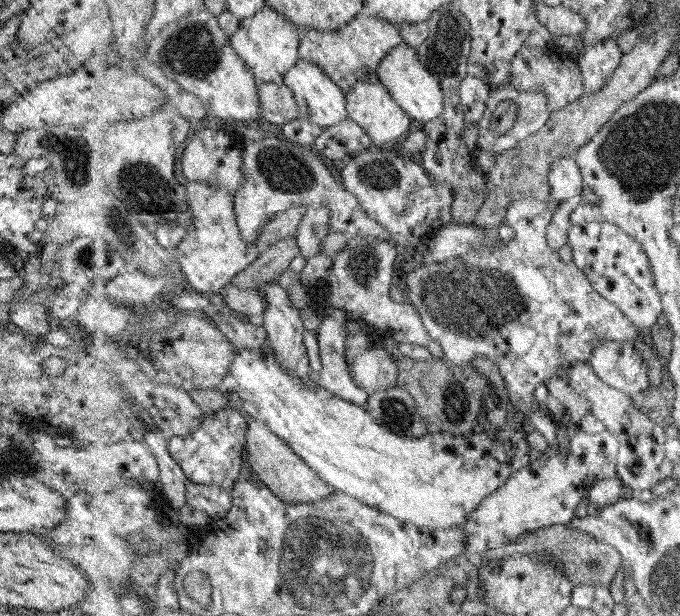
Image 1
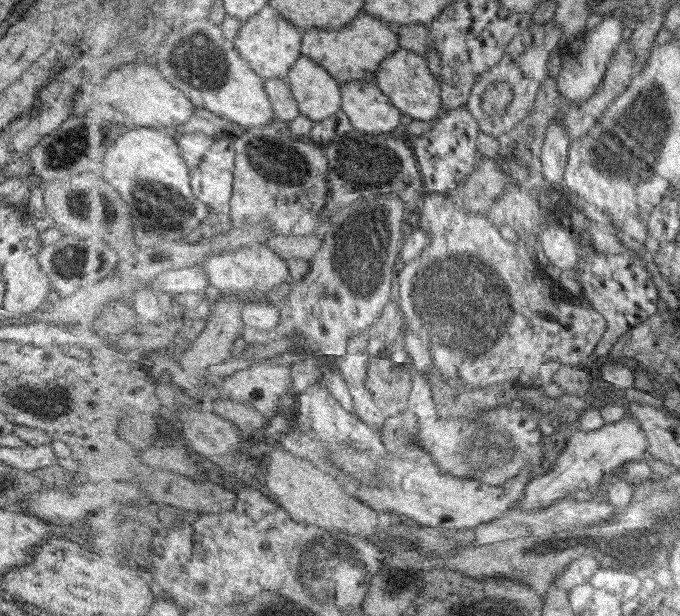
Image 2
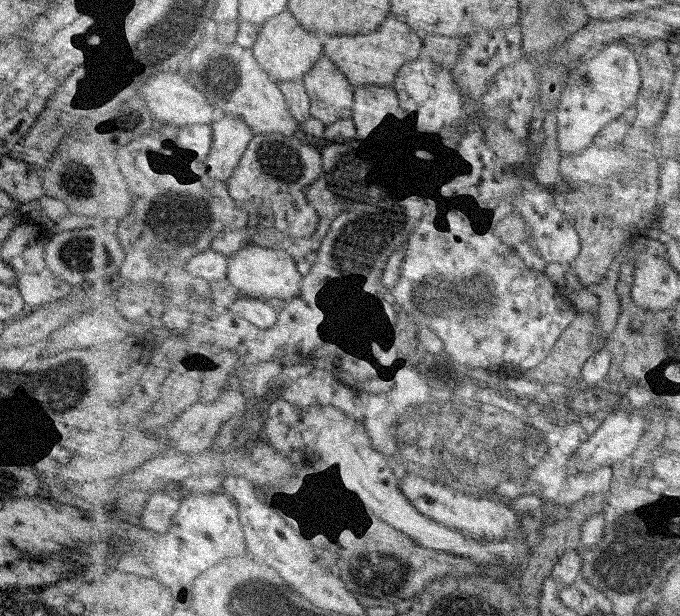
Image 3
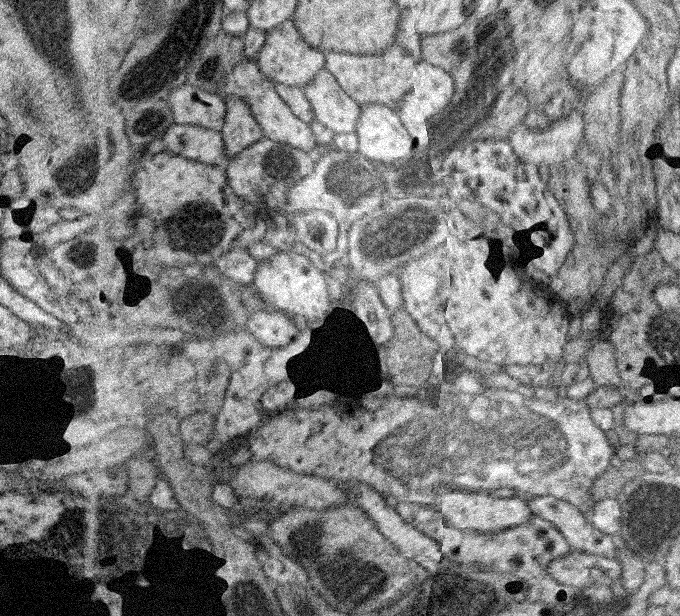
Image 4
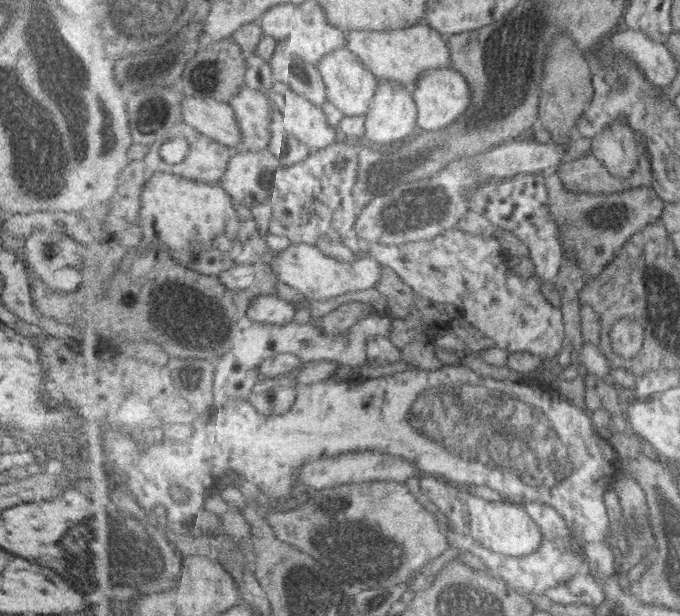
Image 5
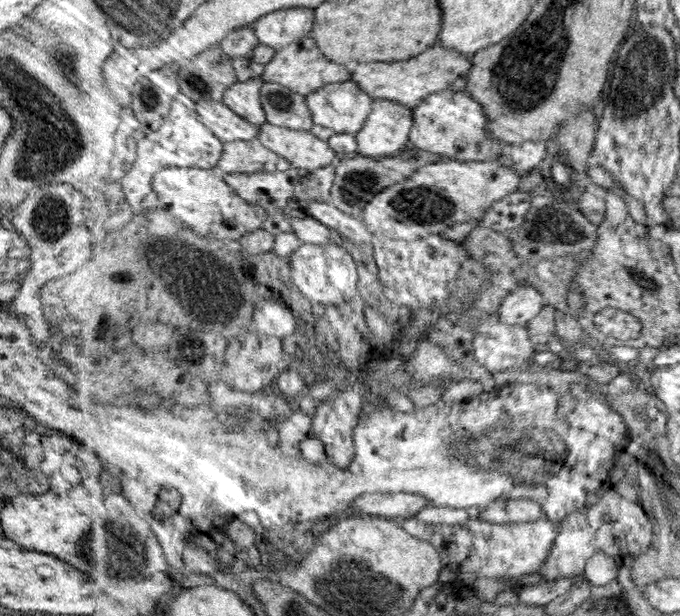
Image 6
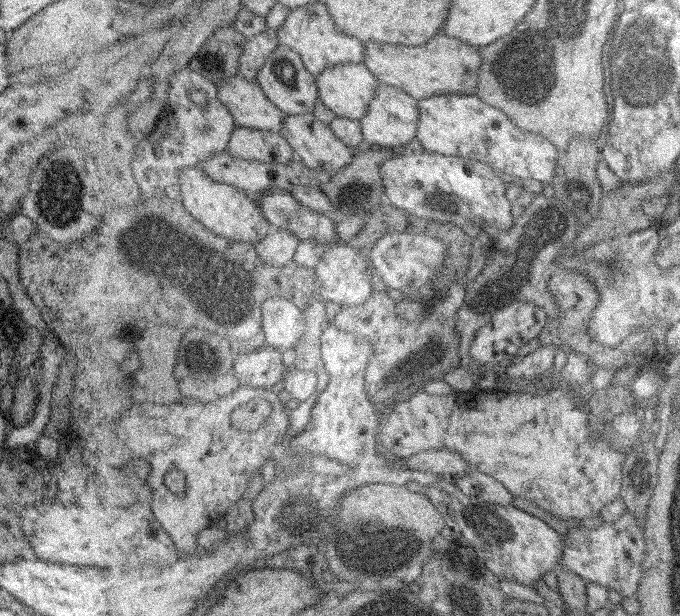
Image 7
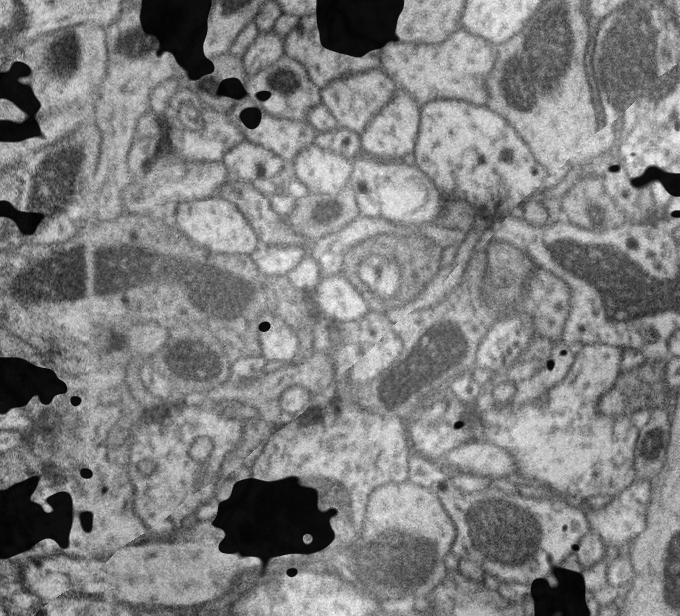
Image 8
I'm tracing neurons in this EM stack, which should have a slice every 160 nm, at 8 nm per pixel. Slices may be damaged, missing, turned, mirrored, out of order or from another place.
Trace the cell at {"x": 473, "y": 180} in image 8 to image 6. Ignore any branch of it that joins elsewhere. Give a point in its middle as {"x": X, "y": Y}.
{"x": 450, "y": 126}

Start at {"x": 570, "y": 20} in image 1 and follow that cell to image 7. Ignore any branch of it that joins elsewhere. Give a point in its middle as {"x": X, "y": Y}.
{"x": 492, "y": 3}

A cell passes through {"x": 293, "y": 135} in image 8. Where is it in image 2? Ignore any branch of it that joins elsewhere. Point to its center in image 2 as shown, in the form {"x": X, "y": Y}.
{"x": 135, "y": 94}

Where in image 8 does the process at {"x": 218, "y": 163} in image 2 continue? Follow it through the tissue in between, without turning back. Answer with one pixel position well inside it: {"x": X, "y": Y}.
{"x": 269, "y": 48}

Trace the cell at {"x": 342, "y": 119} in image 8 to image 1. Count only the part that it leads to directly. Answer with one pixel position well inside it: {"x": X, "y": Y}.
{"x": 323, "y": 101}

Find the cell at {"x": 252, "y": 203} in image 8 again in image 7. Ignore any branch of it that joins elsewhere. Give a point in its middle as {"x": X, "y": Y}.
{"x": 283, "y": 211}

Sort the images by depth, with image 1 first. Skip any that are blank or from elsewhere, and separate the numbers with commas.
1, 2, 3, 4, 5, 6, 7, 8

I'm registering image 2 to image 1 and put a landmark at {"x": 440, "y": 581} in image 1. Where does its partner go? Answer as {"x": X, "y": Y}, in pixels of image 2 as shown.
{"x": 451, "y": 578}

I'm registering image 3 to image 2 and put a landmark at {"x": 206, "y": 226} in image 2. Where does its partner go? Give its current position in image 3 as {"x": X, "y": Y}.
{"x": 210, "y": 222}

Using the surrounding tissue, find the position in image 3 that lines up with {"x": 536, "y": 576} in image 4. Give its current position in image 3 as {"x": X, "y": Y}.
{"x": 534, "y": 603}

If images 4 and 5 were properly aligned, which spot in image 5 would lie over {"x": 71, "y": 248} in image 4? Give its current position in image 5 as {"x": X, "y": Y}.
{"x": 63, "y": 259}

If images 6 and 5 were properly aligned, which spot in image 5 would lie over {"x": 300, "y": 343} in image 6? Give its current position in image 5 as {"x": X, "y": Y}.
{"x": 306, "y": 330}

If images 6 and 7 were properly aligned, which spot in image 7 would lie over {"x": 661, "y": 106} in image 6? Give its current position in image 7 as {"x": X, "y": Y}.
{"x": 658, "y": 105}

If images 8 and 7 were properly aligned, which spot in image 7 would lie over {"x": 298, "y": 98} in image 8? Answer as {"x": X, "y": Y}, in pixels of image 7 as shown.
{"x": 301, "y": 85}

